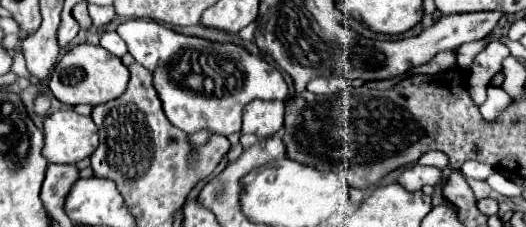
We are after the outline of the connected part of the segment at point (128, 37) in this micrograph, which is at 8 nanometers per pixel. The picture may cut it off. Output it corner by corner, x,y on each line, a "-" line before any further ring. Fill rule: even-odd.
130,19
126,23
120,23
116,27
116,33
120,33
124,43
128,45
128,53
154,73
154,87
162,99
164,113
170,123
184,133
196,133
202,129
210,129
220,135
236,133
242,127
242,109
246,107
246,103
254,99
286,99
288,95
288,87
280,71
238,45
220,45
198,37
186,37
148,19

